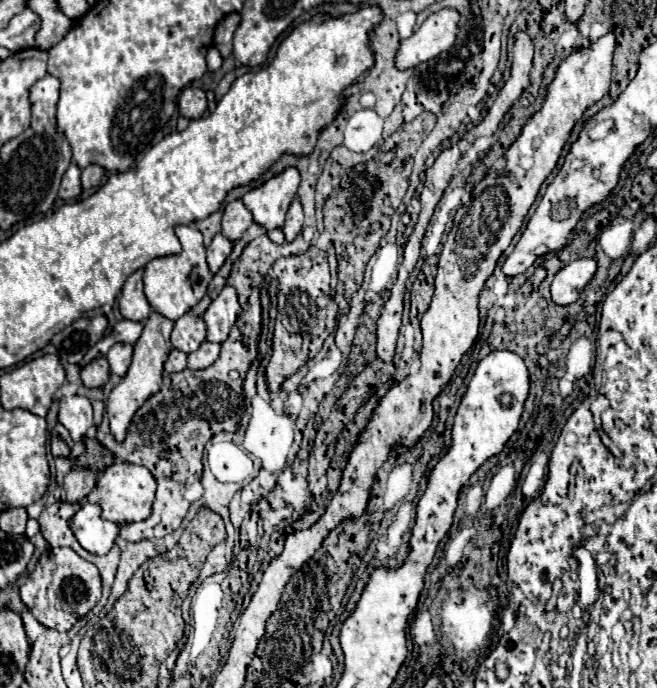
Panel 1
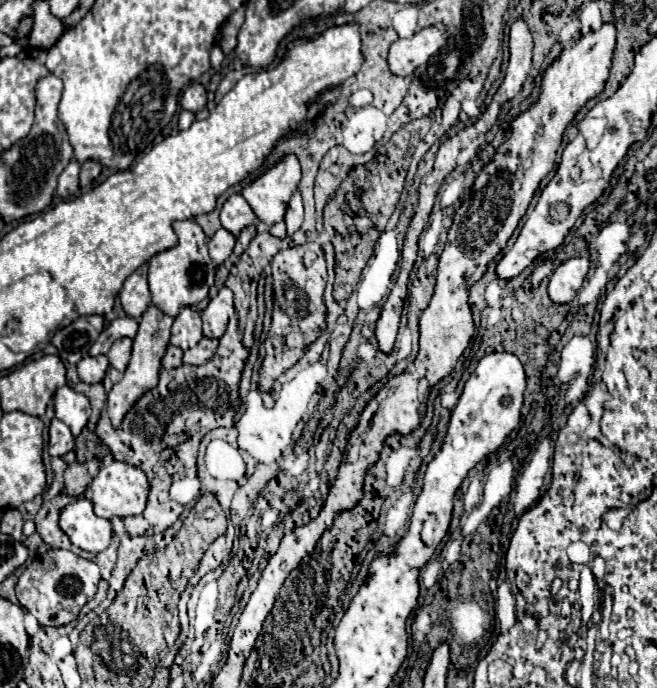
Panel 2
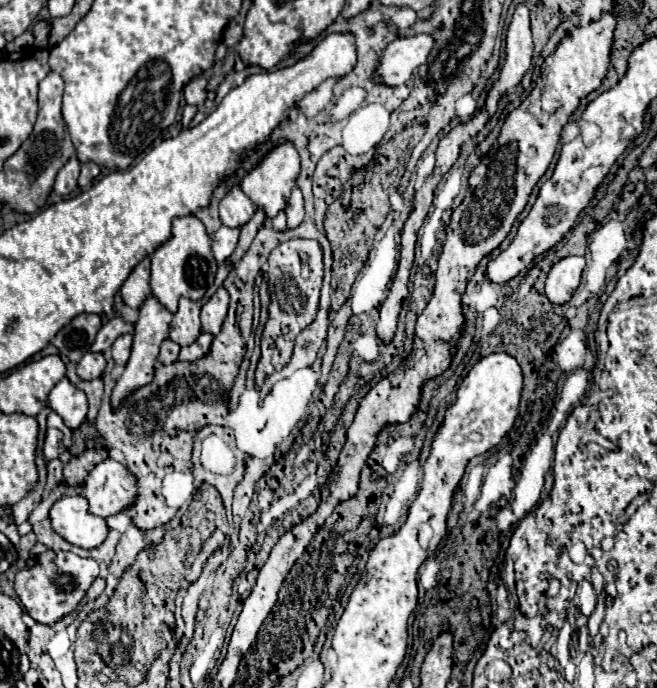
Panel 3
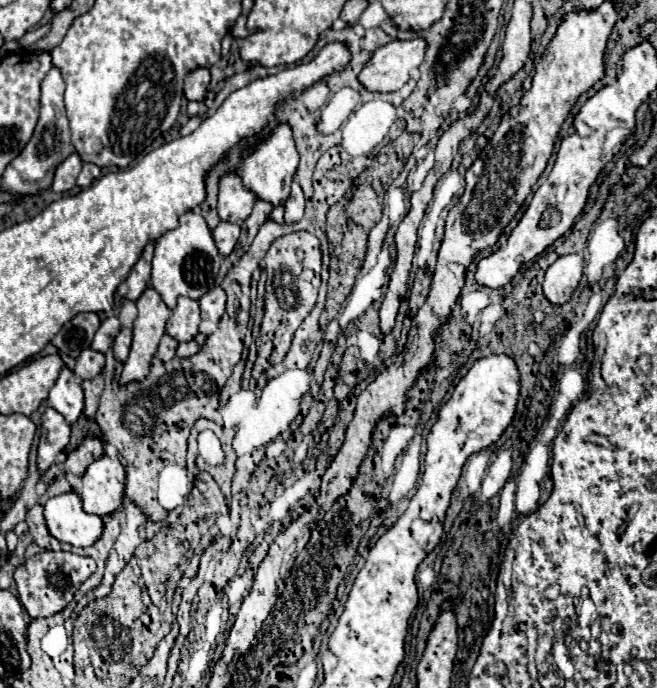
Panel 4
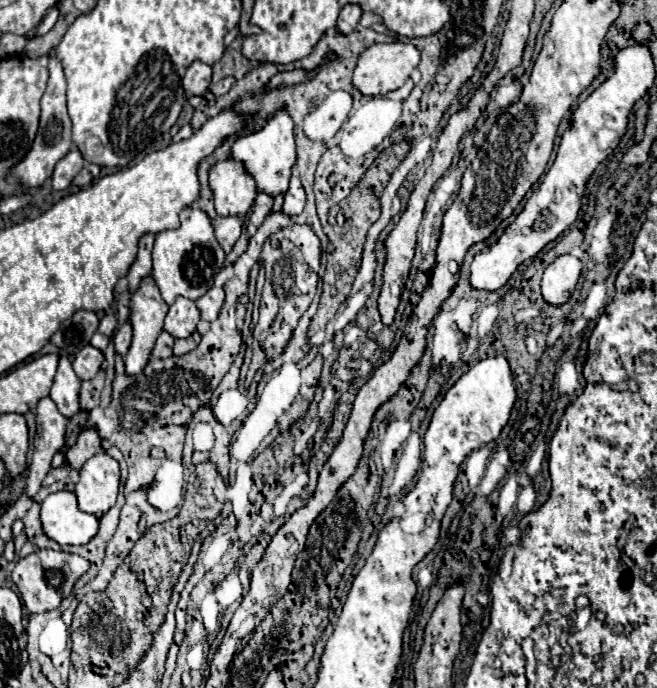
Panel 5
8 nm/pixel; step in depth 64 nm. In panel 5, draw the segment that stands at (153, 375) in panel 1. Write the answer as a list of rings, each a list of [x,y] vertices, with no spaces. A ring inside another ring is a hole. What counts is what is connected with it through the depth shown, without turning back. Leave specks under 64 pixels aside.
[[[146,276],[140,282],[140,288],[130,294],[130,322],[134,328],[134,338],[126,354],[126,374],[140,374],[150,358],[150,350],[162,332],[164,316],[168,304],[162,300],[160,290],[152,276]]]

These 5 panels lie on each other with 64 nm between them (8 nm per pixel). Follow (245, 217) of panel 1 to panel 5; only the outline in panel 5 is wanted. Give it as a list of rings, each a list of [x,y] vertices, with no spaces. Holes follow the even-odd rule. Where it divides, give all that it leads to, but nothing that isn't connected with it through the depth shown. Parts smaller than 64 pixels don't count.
[[[226,158],[210,166],[210,188],[214,194],[214,206],[218,216],[244,218],[256,198],[256,182],[246,172],[244,164],[234,158]]]

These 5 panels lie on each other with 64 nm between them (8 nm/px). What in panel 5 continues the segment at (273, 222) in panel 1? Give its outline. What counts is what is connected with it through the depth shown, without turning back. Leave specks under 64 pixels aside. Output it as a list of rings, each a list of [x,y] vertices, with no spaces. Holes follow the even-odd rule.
[[[286,108],[276,110],[272,118],[266,120],[266,124],[250,134],[240,134],[234,144],[232,144],[232,158],[240,160],[246,164],[246,170],[254,176],[258,190],[276,196],[284,194],[288,190],[288,180],[290,180],[290,170],[296,162],[296,148],[294,148],[294,134],[292,134],[294,122],[288,116]]]

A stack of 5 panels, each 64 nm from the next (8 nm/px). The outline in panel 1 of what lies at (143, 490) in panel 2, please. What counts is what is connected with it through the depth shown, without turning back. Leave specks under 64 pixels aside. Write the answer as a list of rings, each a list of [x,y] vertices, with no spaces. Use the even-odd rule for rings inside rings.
[[[114,462],[100,474],[96,482],[96,490],[100,492],[100,500],[98,500],[98,506],[102,508],[100,516],[104,516],[104,520],[110,520],[110,522],[126,524],[126,522],[138,522],[150,516],[150,508],[156,492],[156,480],[144,466]]]

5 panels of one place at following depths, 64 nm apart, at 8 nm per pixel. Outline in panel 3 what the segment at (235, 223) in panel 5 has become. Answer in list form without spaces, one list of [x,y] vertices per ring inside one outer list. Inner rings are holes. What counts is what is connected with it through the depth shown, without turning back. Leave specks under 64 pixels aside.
[[[220,226],[216,232],[214,232],[214,238],[212,238],[212,252],[214,252],[214,258],[218,262],[226,260],[236,244],[238,244],[238,228],[228,228],[228,226]]]

